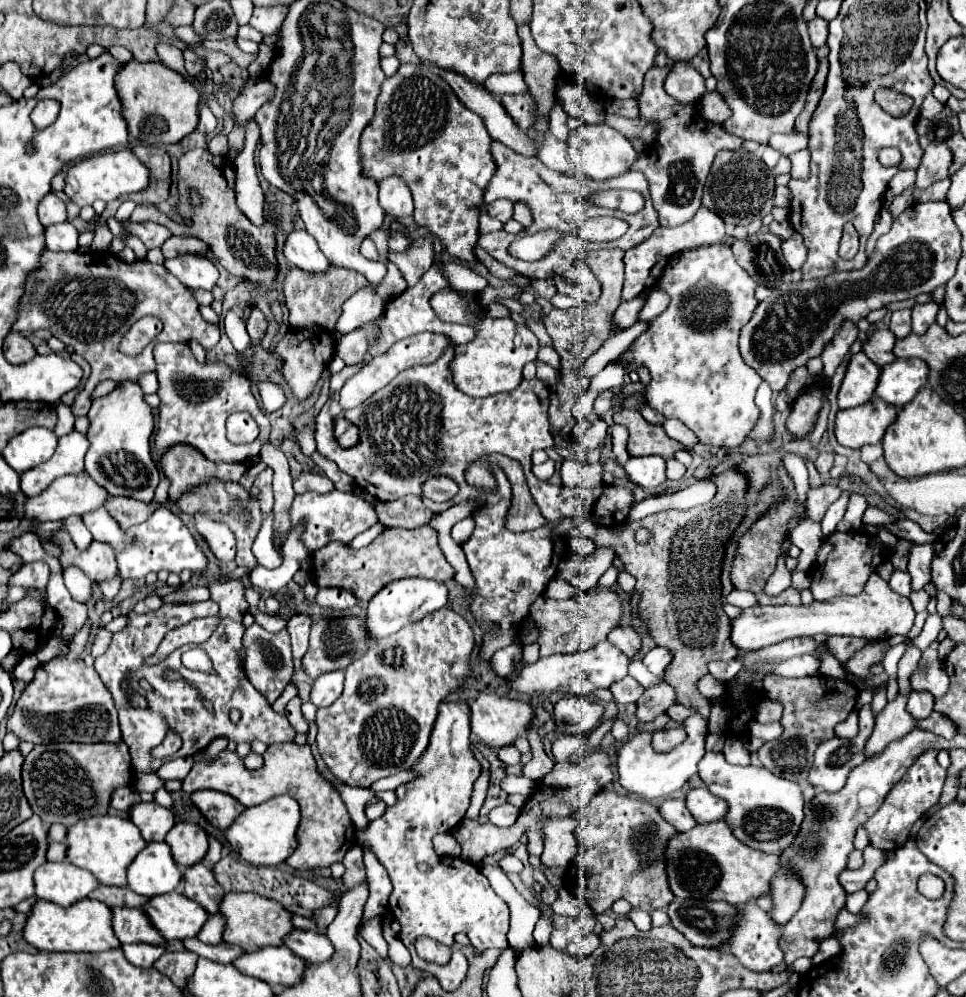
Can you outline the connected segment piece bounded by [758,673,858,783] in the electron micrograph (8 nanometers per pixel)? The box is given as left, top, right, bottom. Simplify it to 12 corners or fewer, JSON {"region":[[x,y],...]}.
{"region":[[766,675],[782,735],[760,763],[802,783],[856,705],[848,679]]}

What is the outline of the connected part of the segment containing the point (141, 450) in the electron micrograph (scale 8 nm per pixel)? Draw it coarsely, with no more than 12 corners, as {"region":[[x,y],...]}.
{"region":[[136,383],[92,401],[84,469],[152,501],[154,413]]}

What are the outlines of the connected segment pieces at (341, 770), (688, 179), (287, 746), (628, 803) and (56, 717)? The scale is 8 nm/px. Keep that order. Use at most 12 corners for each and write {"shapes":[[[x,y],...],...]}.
{"shapes":[[[444,607],[378,641],[316,713],[352,787],[410,769],[472,677]],[[672,65],[652,67],[638,97],[656,147],[632,169],[650,181],[660,225],[702,205],[716,153],[738,135],[664,91]],[[270,745],[248,771],[200,755],[186,793],[216,789],[252,807],[292,795],[302,809],[294,869],[330,867],[354,823],[308,745]],[[596,793],[576,811],[586,901],[666,907],[666,845],[652,803]],[[68,653],[42,663],[8,731],[20,741],[120,741],[118,713],[80,659]]]}

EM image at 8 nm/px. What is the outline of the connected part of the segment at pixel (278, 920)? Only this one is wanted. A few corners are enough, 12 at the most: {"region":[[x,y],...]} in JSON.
{"region":[[226,893],[224,941],[246,953],[284,945],[292,913],[256,893]]}

